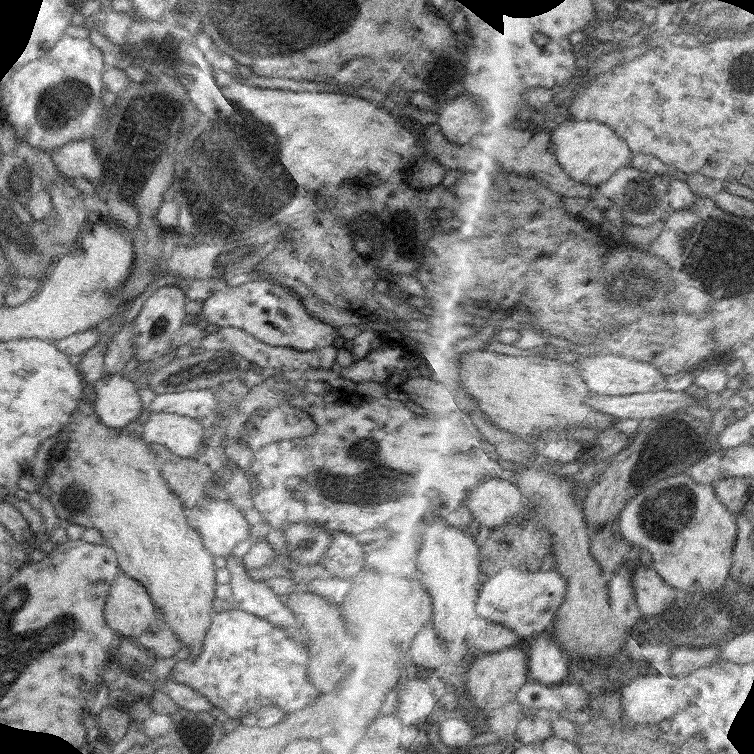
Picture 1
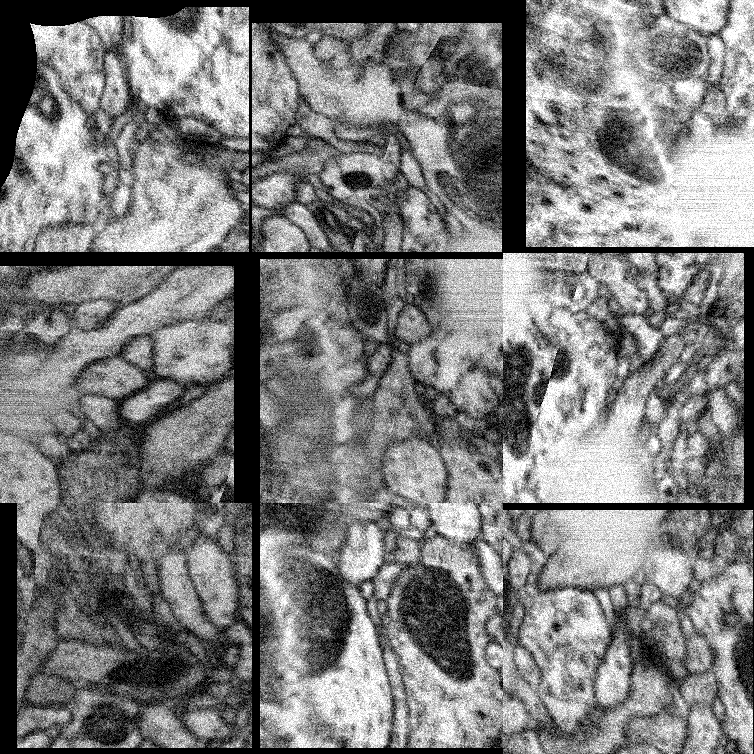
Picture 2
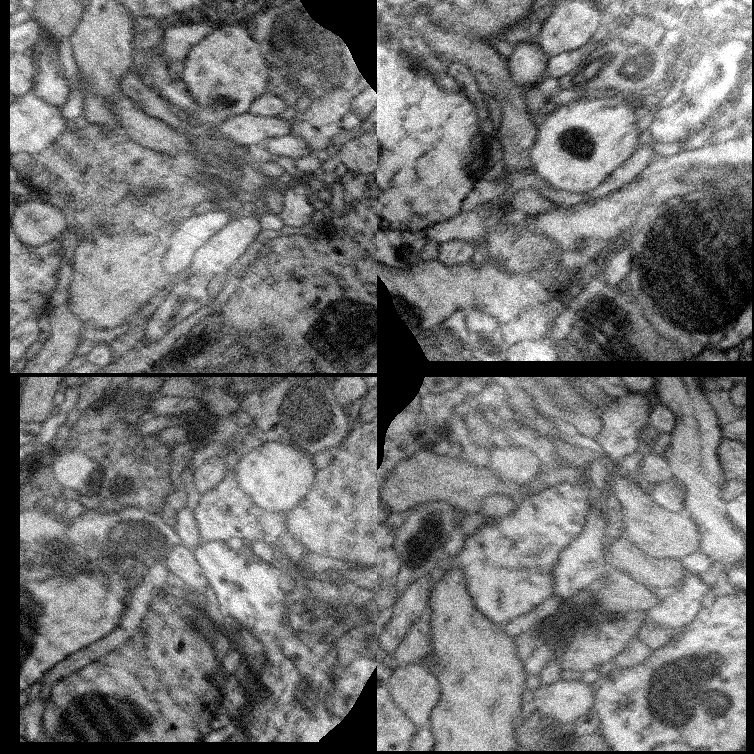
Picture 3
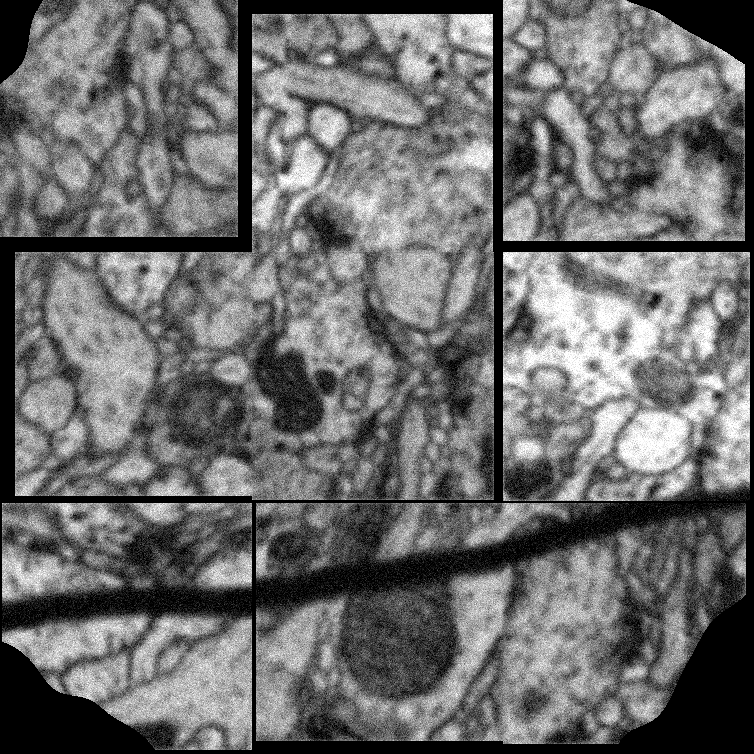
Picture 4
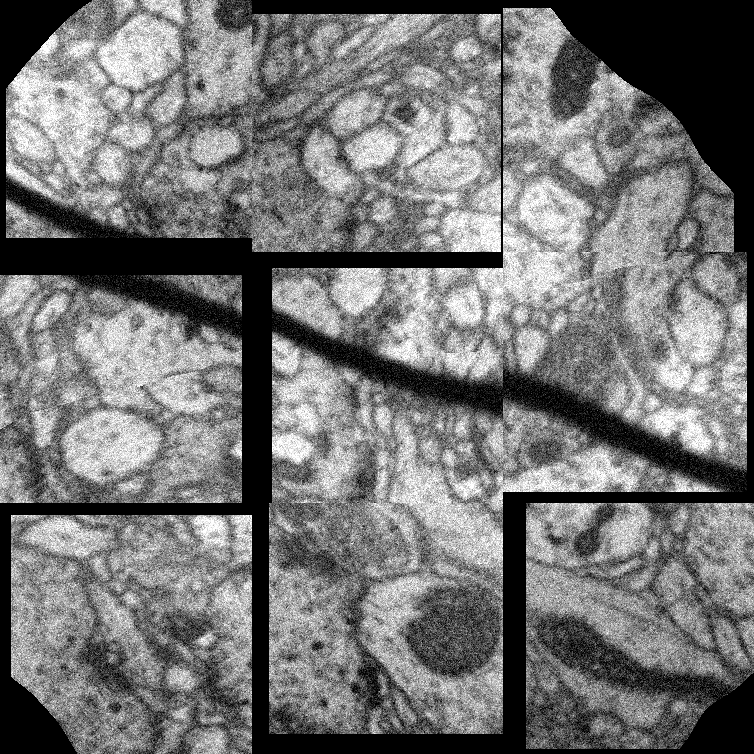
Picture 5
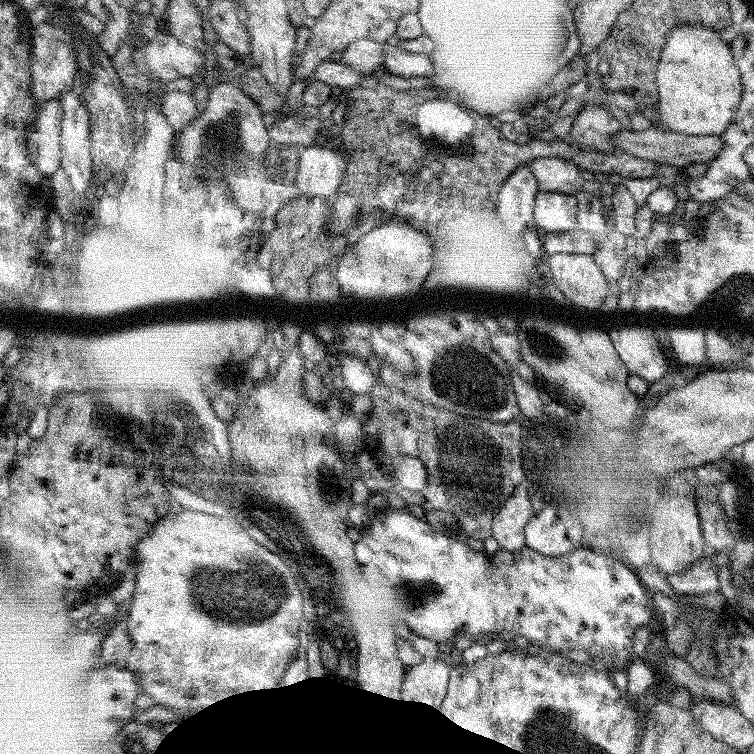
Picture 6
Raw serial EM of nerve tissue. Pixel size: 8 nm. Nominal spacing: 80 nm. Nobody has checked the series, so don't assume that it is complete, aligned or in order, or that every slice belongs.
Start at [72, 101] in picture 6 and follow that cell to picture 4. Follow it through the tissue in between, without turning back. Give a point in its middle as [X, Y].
[597, 340]

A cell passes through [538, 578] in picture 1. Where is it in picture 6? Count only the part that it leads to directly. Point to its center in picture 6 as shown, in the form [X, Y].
[553, 212]

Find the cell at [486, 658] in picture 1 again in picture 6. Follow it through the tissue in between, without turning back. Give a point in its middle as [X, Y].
[551, 175]

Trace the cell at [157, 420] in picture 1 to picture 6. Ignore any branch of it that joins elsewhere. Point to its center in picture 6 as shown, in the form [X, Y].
[508, 528]

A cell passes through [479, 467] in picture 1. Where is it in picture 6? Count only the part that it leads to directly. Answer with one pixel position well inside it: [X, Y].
[453, 361]

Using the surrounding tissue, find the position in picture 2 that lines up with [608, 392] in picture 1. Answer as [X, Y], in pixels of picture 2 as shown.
[190, 579]

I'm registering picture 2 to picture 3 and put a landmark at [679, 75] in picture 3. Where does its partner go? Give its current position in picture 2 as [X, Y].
[399, 237]

